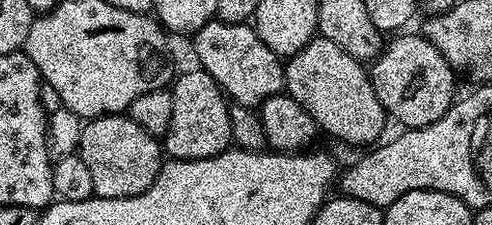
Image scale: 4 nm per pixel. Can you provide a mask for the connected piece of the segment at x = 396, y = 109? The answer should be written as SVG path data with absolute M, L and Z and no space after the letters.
M405 34L394 35L390 39L394 40L390 44L388 41L372 61L368 69L371 86L375 86L375 98L379 98L390 121L398 120L402 129L431 126L431 122L439 122L439 118L443 118L453 105L455 70L424 35L401 35Z

